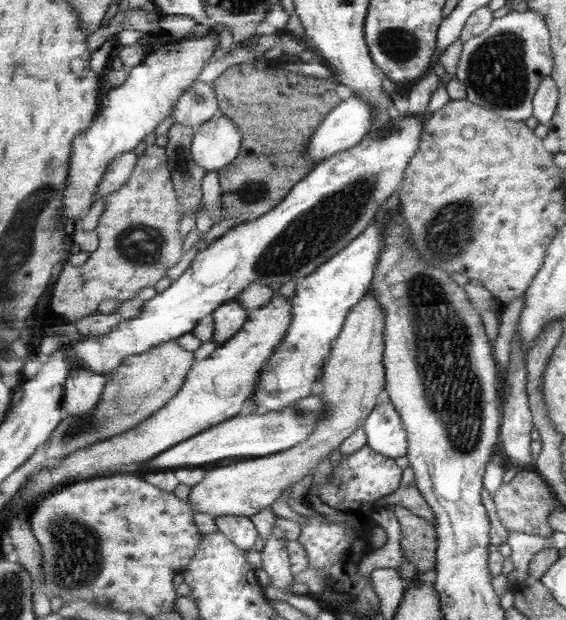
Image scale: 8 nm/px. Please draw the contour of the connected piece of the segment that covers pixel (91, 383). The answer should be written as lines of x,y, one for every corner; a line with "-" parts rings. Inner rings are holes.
74,366
66,379
65,406
68,416
81,416
94,409
100,401
106,382
105,374

